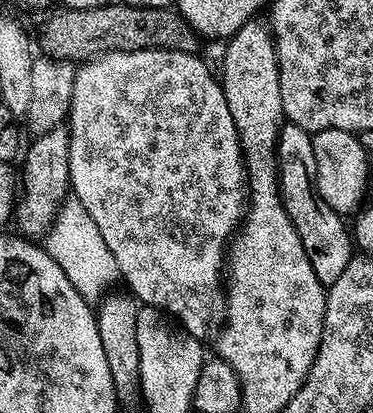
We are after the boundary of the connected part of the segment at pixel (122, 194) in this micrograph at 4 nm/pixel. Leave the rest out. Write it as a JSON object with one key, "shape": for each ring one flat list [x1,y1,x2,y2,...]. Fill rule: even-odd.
{"shape":[[141,49,101,53,99,57,81,62,74,75,68,118,70,131,68,165,73,200,78,201,84,207,84,211,88,211,88,215,92,215,100,235,104,235,104,243,108,243,108,251,112,251,118,264,121,280,123,282,126,280,125,288,142,305,161,309,194,337,206,339,206,336,210,332,211,336,224,321,226,298,223,286,220,284,224,277,224,258,248,208,248,182,236,123,232,119,232,111,228,111,228,99,224,99,222,82,216,76,215,70,213,73,200,58,198,53,185,53,171,49]]}

